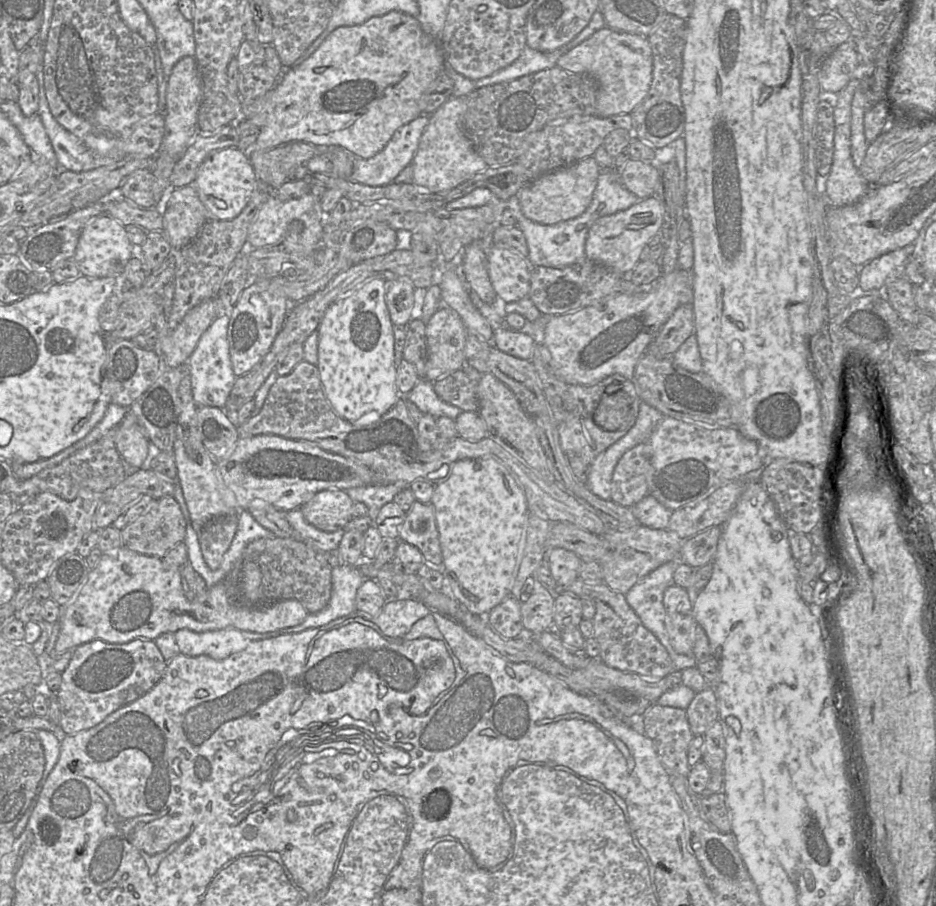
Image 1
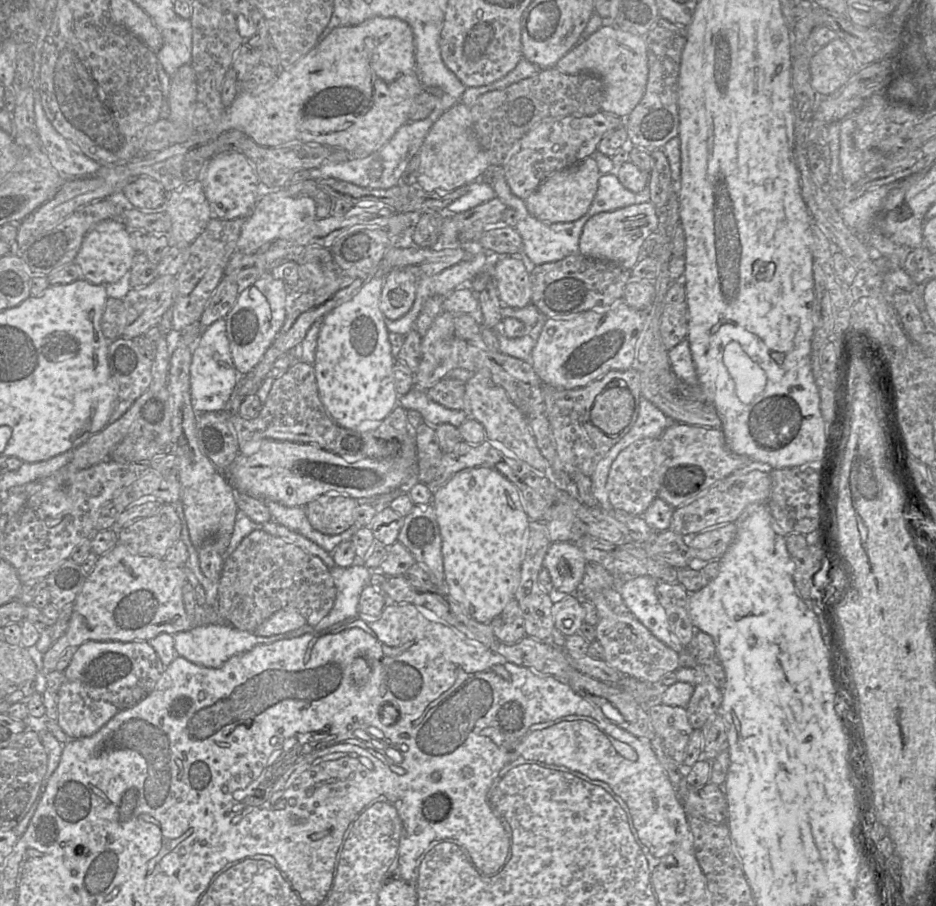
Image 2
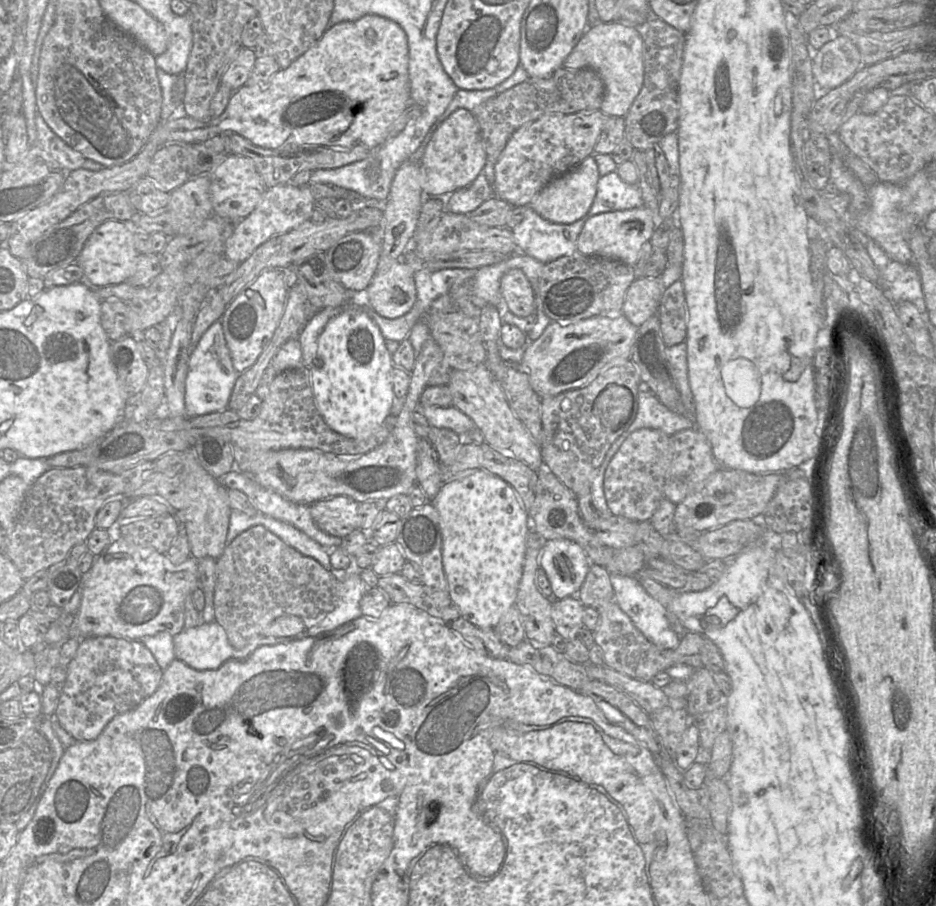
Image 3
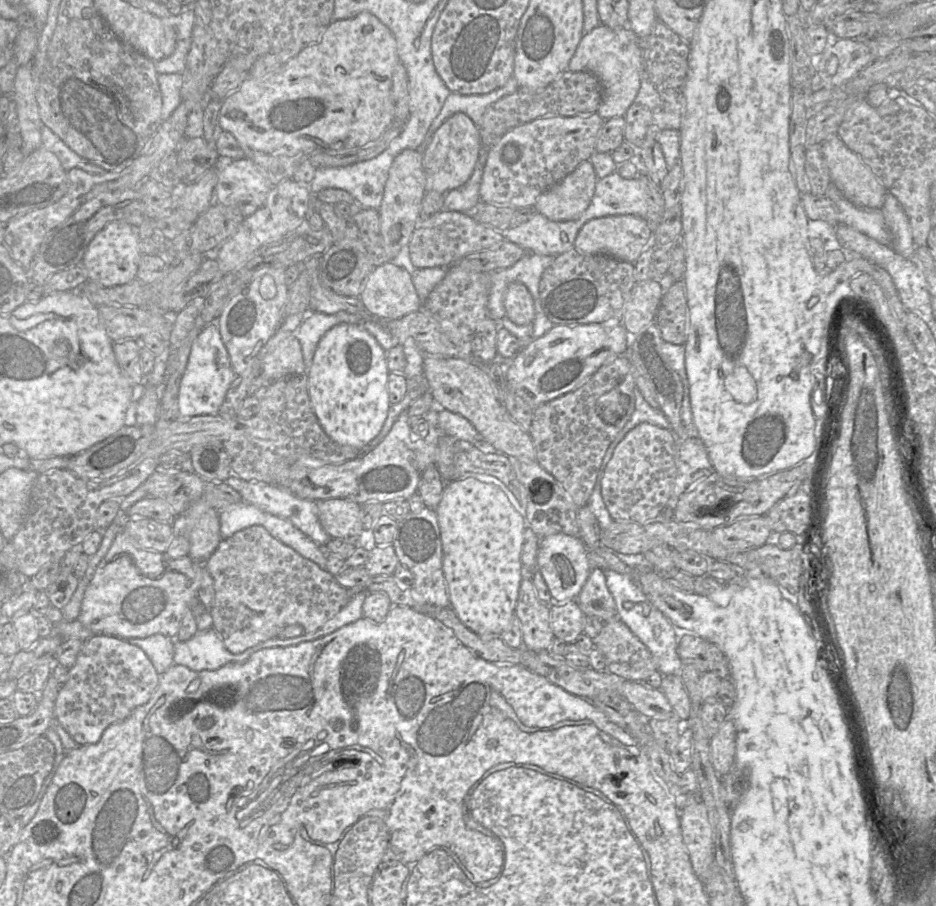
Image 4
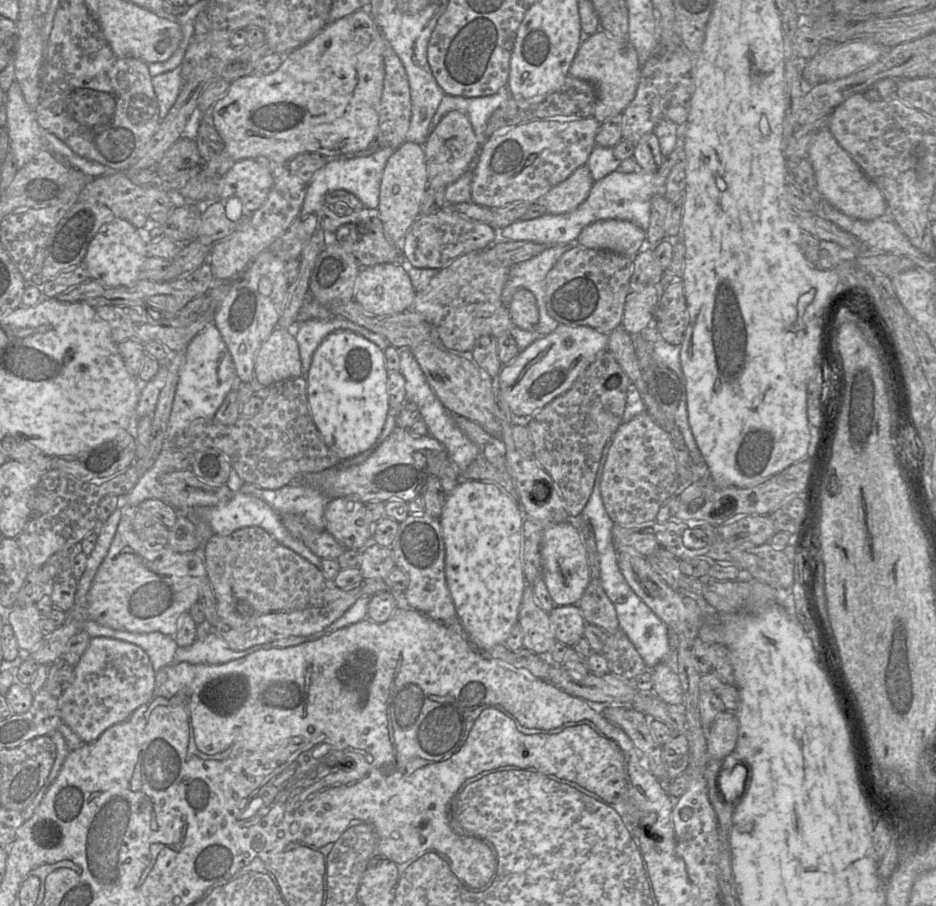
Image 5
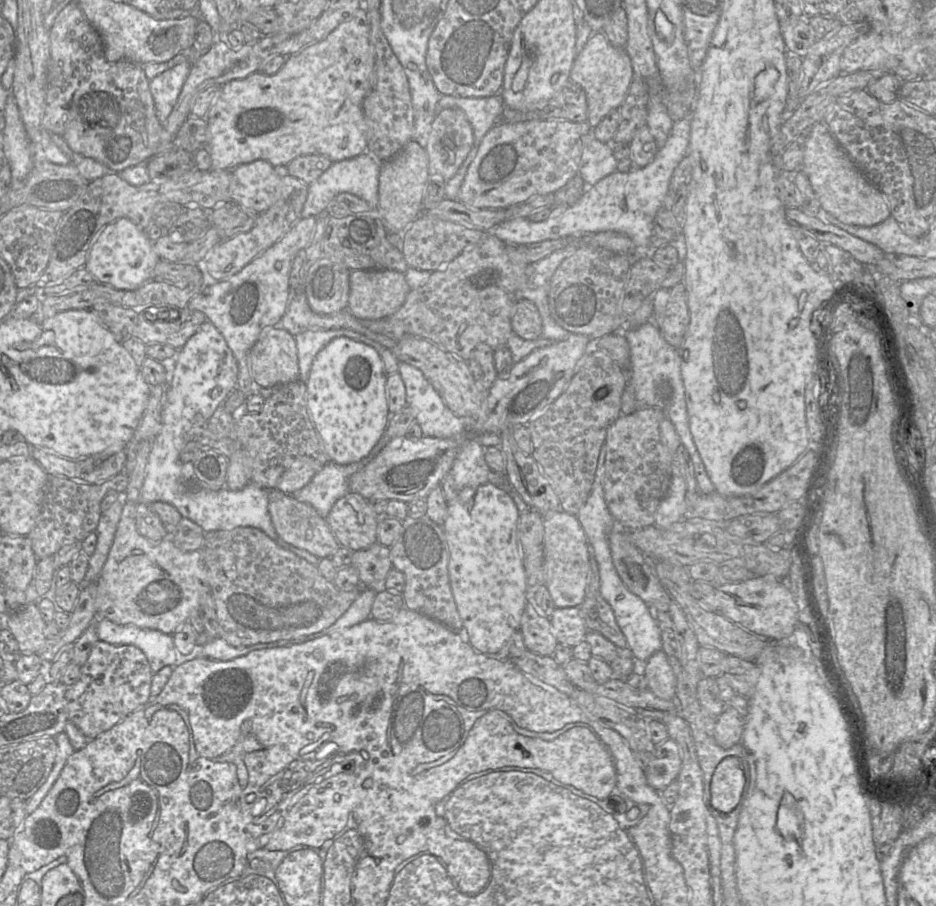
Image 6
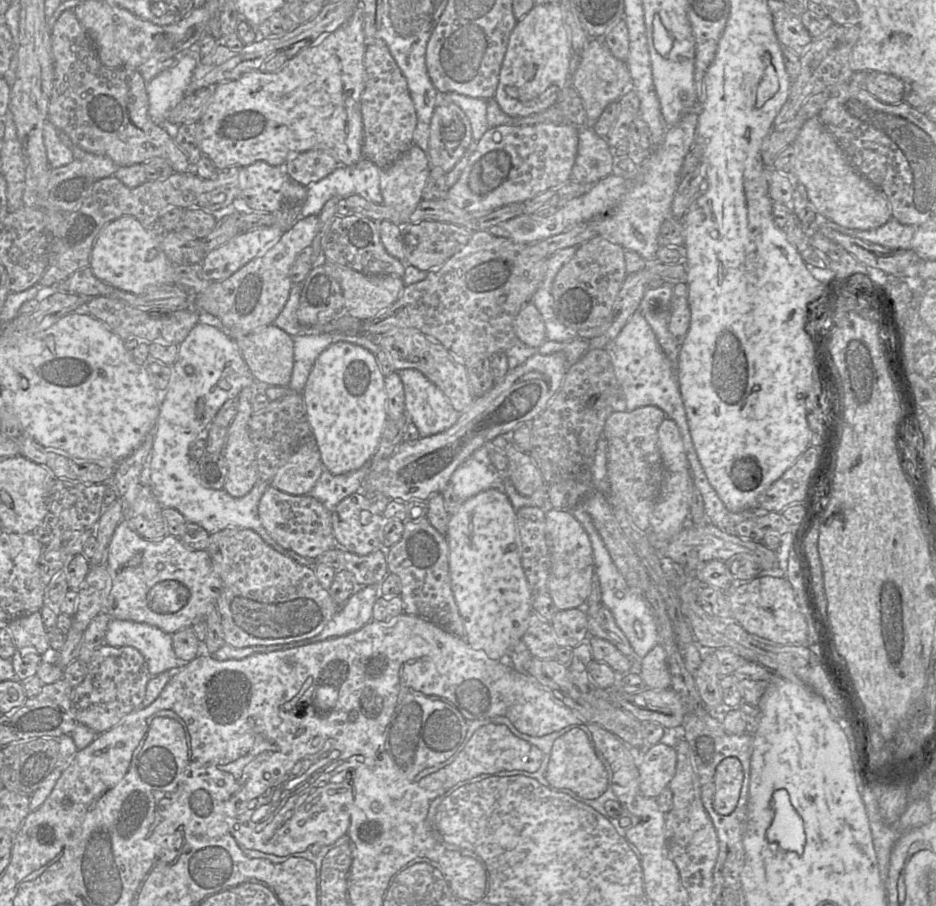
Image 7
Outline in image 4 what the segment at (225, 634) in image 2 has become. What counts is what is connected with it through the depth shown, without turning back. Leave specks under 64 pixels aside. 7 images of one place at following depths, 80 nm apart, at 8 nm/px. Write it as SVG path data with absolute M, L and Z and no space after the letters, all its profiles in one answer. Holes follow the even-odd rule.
M210 628L197 632L192 638L181 642L175 640L174 664L183 665L194 671L216 670L229 662L242 662L254 652L269 647L286 647L306 642L306 638L272 638L261 642L240 654L232 654L227 650L219 633Z

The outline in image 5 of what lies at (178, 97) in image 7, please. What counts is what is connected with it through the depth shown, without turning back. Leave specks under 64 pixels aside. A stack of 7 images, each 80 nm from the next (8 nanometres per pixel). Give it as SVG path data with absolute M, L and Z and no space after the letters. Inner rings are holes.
M181 65L171 71L152 77L152 85L159 105L160 122L173 107L184 83Z

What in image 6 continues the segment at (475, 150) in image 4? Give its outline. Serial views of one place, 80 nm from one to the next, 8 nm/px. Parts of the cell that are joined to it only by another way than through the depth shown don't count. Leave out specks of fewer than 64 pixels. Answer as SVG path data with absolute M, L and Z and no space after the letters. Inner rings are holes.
M459 108L440 111L434 118L425 147L429 161L429 175L441 176L445 181L452 178L474 146L473 129L466 114Z

